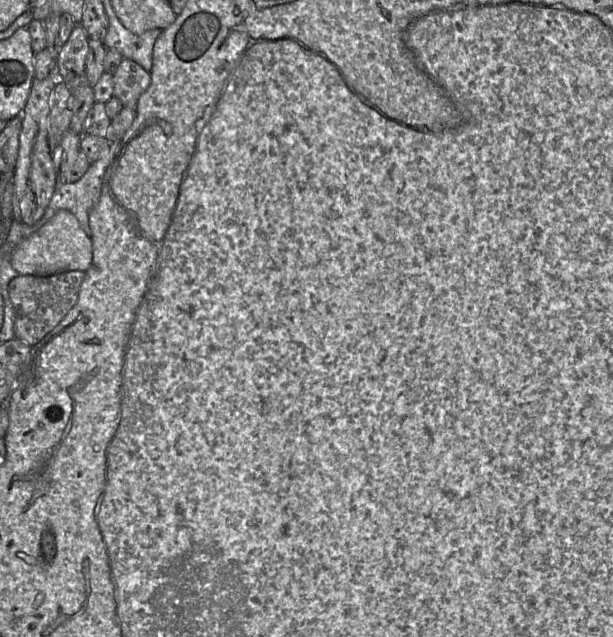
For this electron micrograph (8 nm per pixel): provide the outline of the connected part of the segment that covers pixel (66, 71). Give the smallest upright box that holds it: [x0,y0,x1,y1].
[57,24,89,81]

